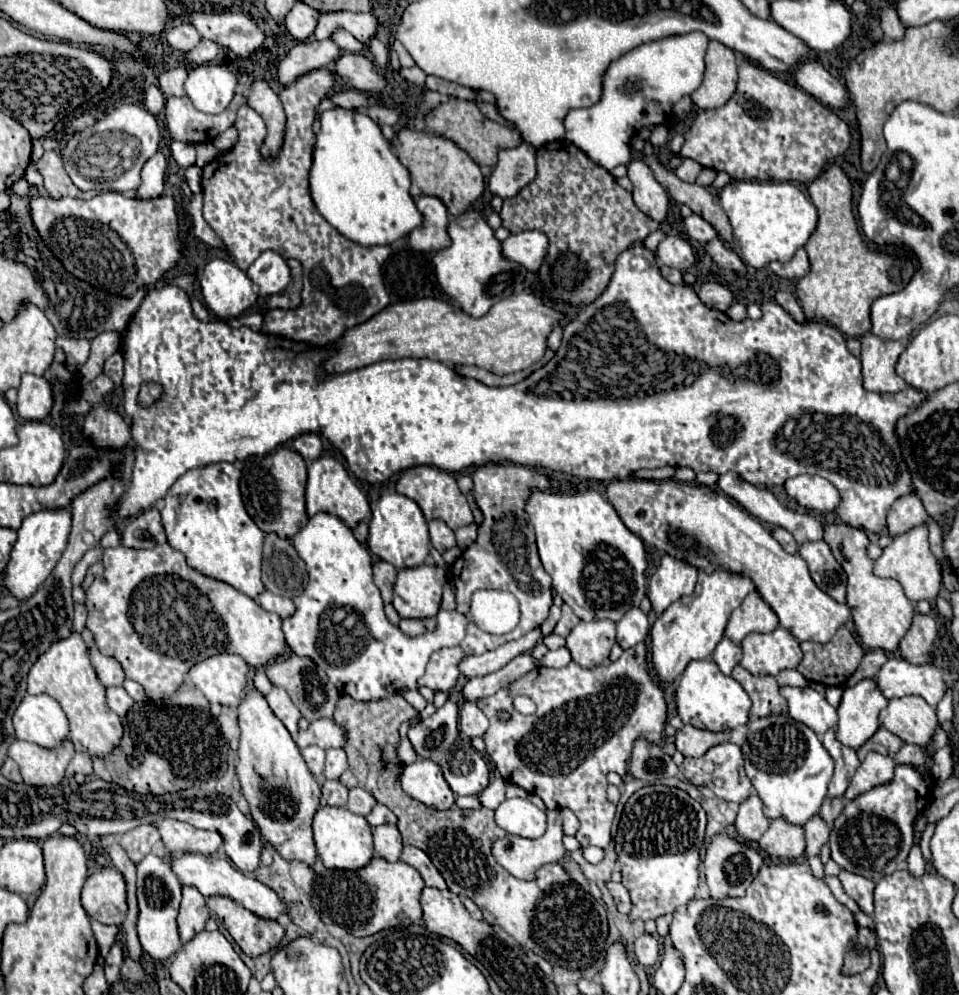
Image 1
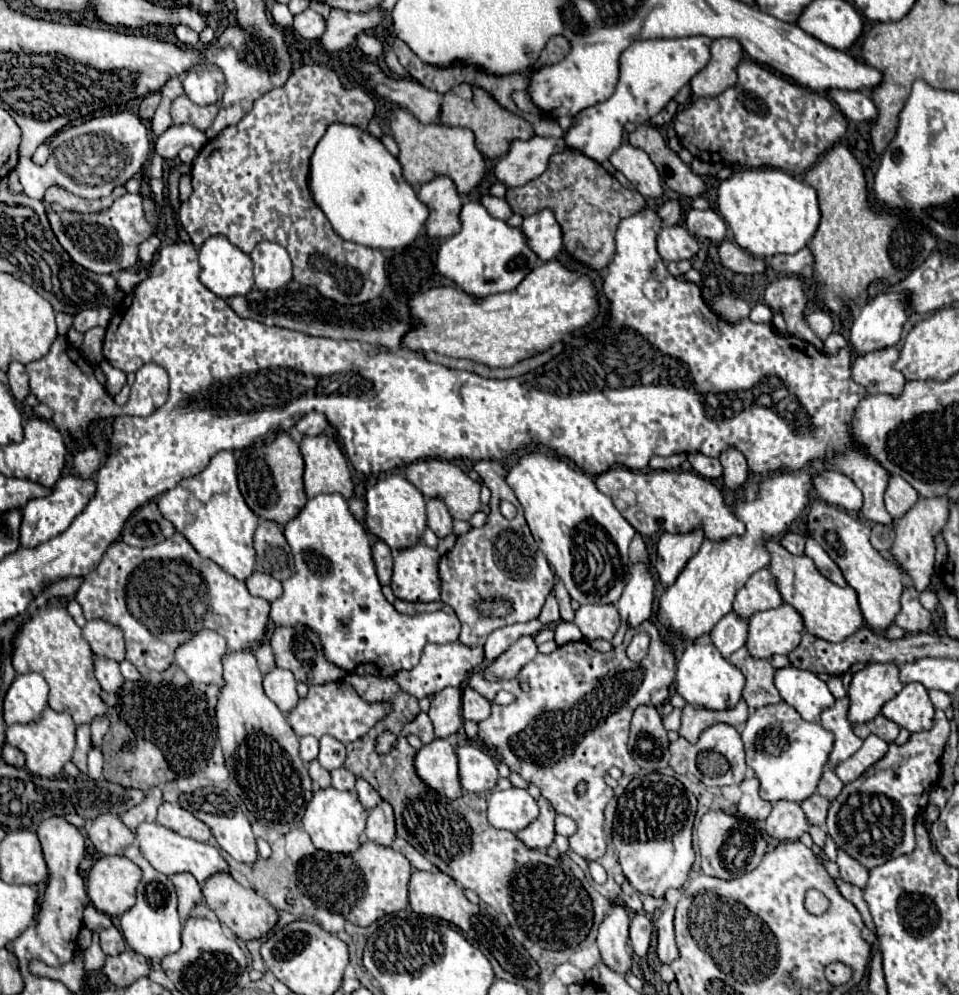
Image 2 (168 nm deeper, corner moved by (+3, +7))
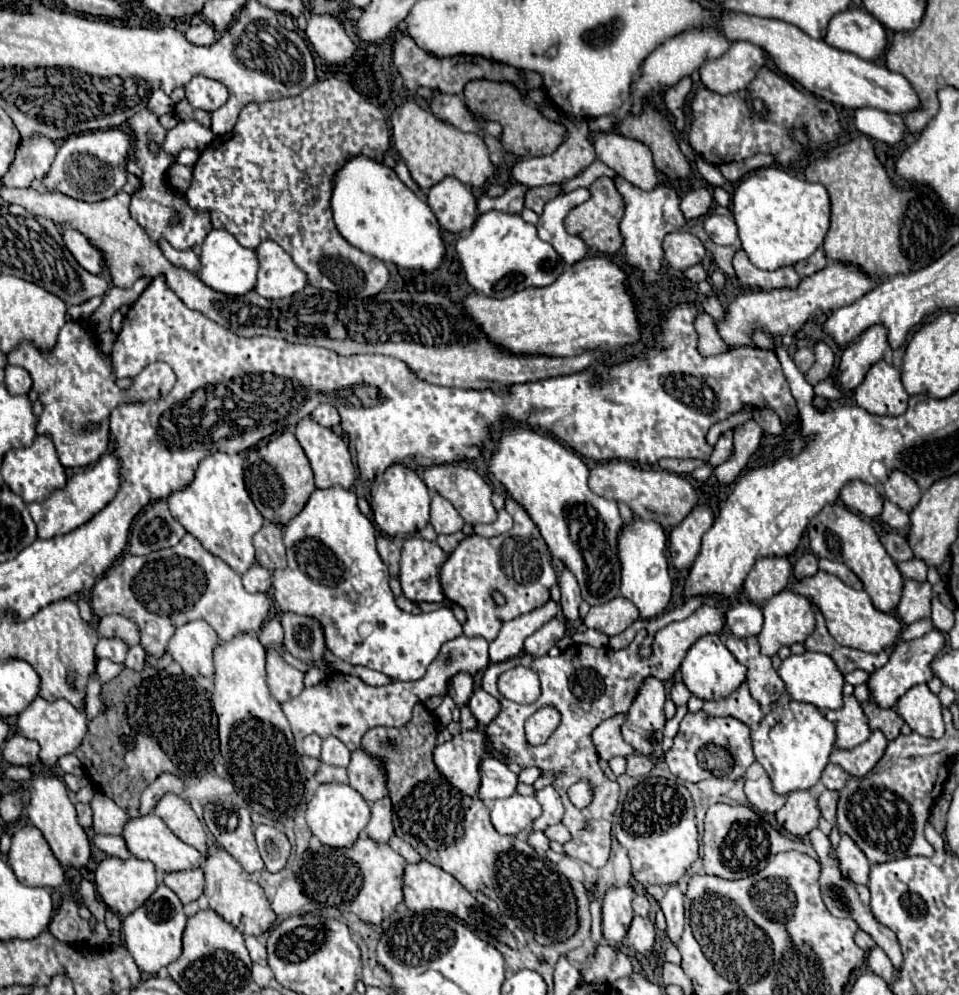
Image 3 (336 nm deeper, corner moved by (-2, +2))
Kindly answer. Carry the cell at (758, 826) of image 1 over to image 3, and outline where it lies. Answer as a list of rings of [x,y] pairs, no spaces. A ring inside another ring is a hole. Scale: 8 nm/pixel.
[[[762,776],[758,780],[746,780],[744,792],[748,802],[762,814],[776,814],[786,802],[784,796],[774,794],[768,776]]]

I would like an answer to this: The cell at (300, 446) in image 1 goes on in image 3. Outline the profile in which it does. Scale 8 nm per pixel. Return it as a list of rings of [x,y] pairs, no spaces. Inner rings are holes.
[[[320,404],[312,412],[312,418],[314,418],[314,422],[318,422],[320,426],[326,426],[326,428],[334,428],[334,426],[340,424],[340,416],[338,416],[336,408],[330,406],[330,404]]]

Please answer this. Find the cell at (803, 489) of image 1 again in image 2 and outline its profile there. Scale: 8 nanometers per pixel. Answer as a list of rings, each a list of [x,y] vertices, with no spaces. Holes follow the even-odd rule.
[[[829,469],[821,475],[817,475],[813,479],[815,485],[815,493],[835,505],[835,507],[843,507],[847,511],[859,511],[863,507],[863,495],[859,491],[859,487],[841,471]]]

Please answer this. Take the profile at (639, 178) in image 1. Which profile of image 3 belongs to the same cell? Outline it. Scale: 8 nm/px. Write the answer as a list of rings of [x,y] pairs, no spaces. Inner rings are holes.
[[[608,132],[594,136],[594,148],[596,158],[630,184],[642,190],[654,190],[658,186],[652,152],[642,142]]]

